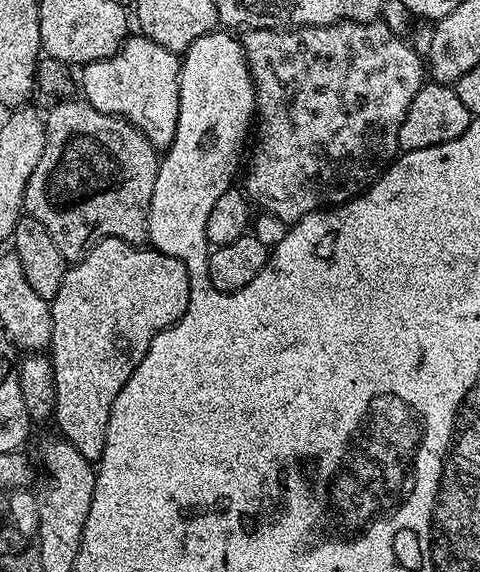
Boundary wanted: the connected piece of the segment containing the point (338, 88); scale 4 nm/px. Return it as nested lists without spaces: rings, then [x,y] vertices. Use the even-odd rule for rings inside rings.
[[[344,20],[338,24],[326,24],[320,28],[288,28],[280,30],[278,28],[252,28],[244,31],[241,36],[241,43],[243,46],[243,55],[247,57],[247,64],[251,68],[251,81],[255,84],[255,111],[257,113],[257,132],[259,128],[259,137],[255,140],[255,157],[251,160],[251,165],[247,168],[247,188],[245,192],[252,201],[263,203],[262,211],[269,216],[276,216],[281,218],[284,224],[290,226],[297,223],[301,218],[305,218],[311,212],[318,212],[328,206],[337,204],[344,204],[346,200],[353,200],[360,196],[363,192],[374,184],[387,167],[391,165],[391,161],[396,156],[400,155],[401,149],[399,146],[399,131],[401,130],[401,122],[405,122],[405,114],[409,110],[409,102],[413,102],[413,98],[417,98],[417,90],[421,90],[425,83],[425,60],[422,55],[419,56],[384,22],[356,22],[354,20]]]

